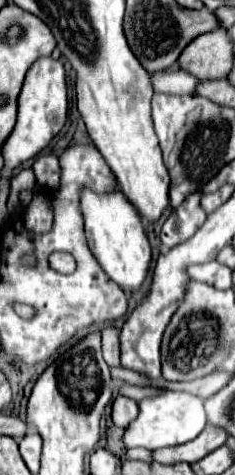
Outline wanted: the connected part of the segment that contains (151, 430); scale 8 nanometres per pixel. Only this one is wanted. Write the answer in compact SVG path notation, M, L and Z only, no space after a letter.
M166 391L166 393L154 395L154 397L144 397L140 401L140 413L126 427L122 441L126 447L144 447L144 449L154 451L154 449L162 449L162 447L188 443L194 437L198 437L204 427L206 427L204 399L194 397L190 393Z

